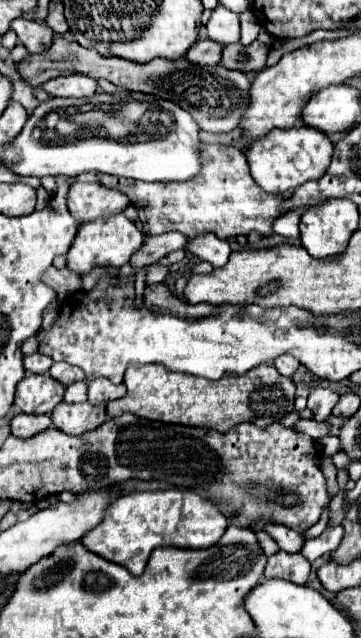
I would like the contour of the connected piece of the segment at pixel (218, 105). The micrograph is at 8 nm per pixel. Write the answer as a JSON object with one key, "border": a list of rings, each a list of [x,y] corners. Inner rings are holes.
{"border":[[[56,39],[48,51],[40,55],[30,55],[30,59],[24,61],[18,67],[18,71],[22,79],[32,87],[40,87],[44,81],[52,77],[82,73],[82,75],[90,75],[92,79],[98,79],[98,77],[108,79],[110,83],[126,91],[158,95],[162,99],[170,99],[182,105],[184,109],[188,109],[188,113],[196,117],[198,125],[210,133],[228,133],[236,129],[250,105],[250,85],[252,85],[250,79],[244,73],[228,71],[222,65],[200,67],[200,65],[188,63],[186,59],[180,59],[180,61],[156,59],[156,61],[150,61],[148,65],[136,65],[132,61],[122,61],[120,57],[102,57],[94,49],[84,49],[76,41],[68,41],[68,39]]]}

